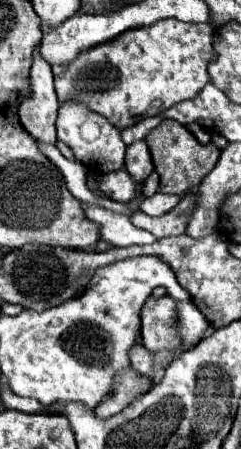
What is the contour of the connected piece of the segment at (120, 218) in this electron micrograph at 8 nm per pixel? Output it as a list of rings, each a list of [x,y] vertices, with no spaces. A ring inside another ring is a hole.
[[[84,203],[86,215],[100,223],[102,239],[108,241],[112,247],[130,247],[130,245],[150,245],[156,237],[148,231],[142,231],[130,223],[128,215],[116,215],[104,207],[94,207]]]

